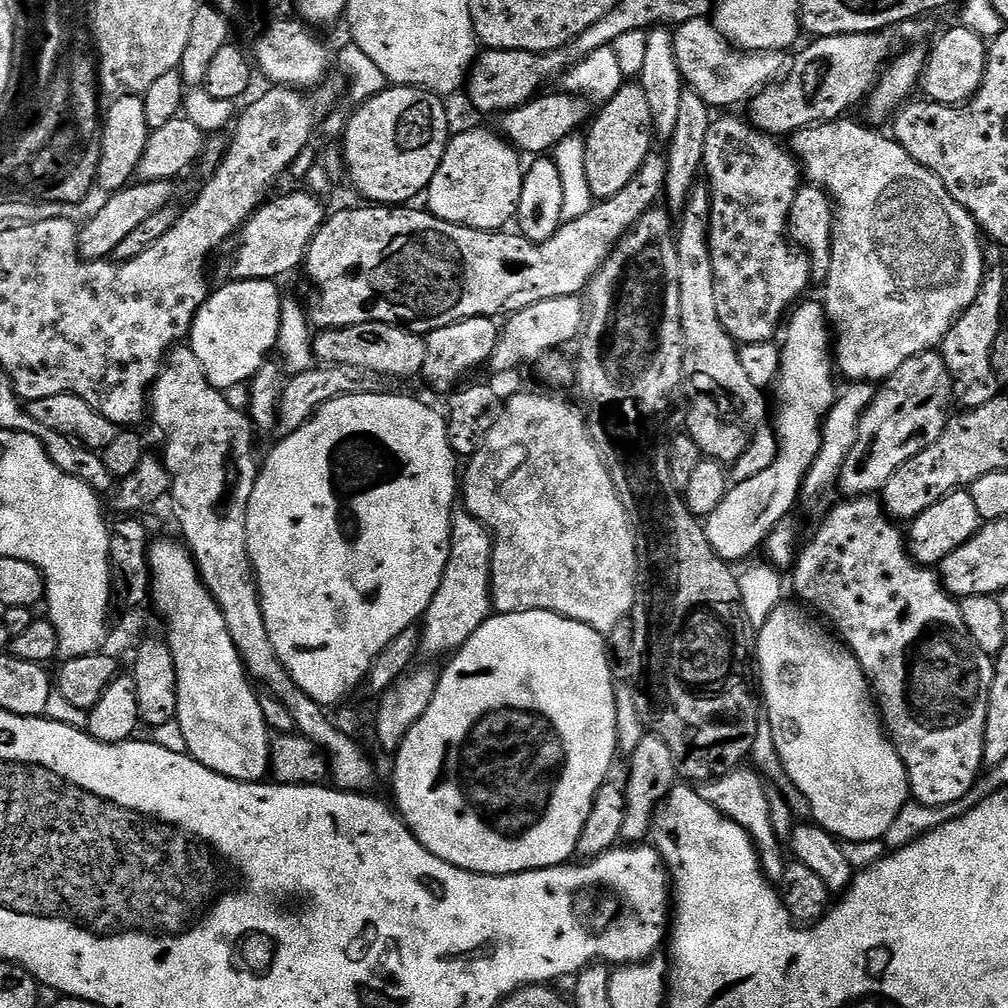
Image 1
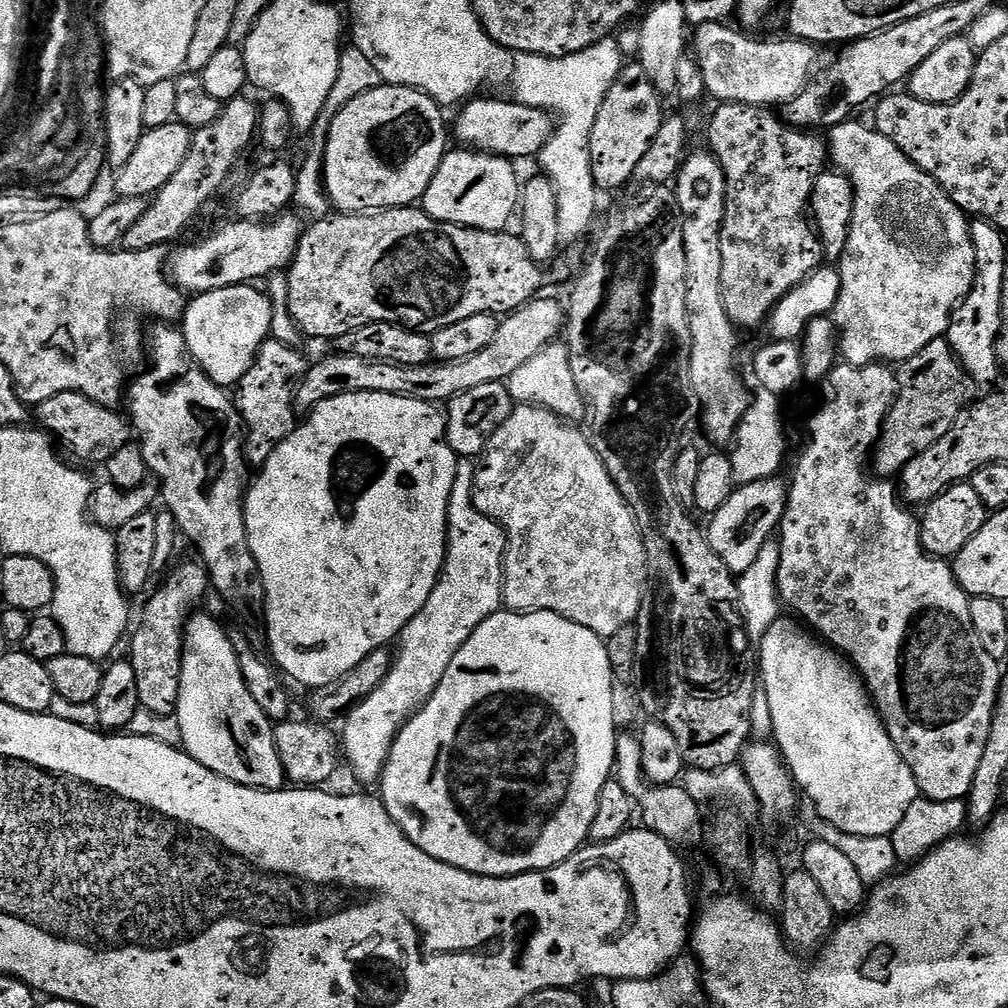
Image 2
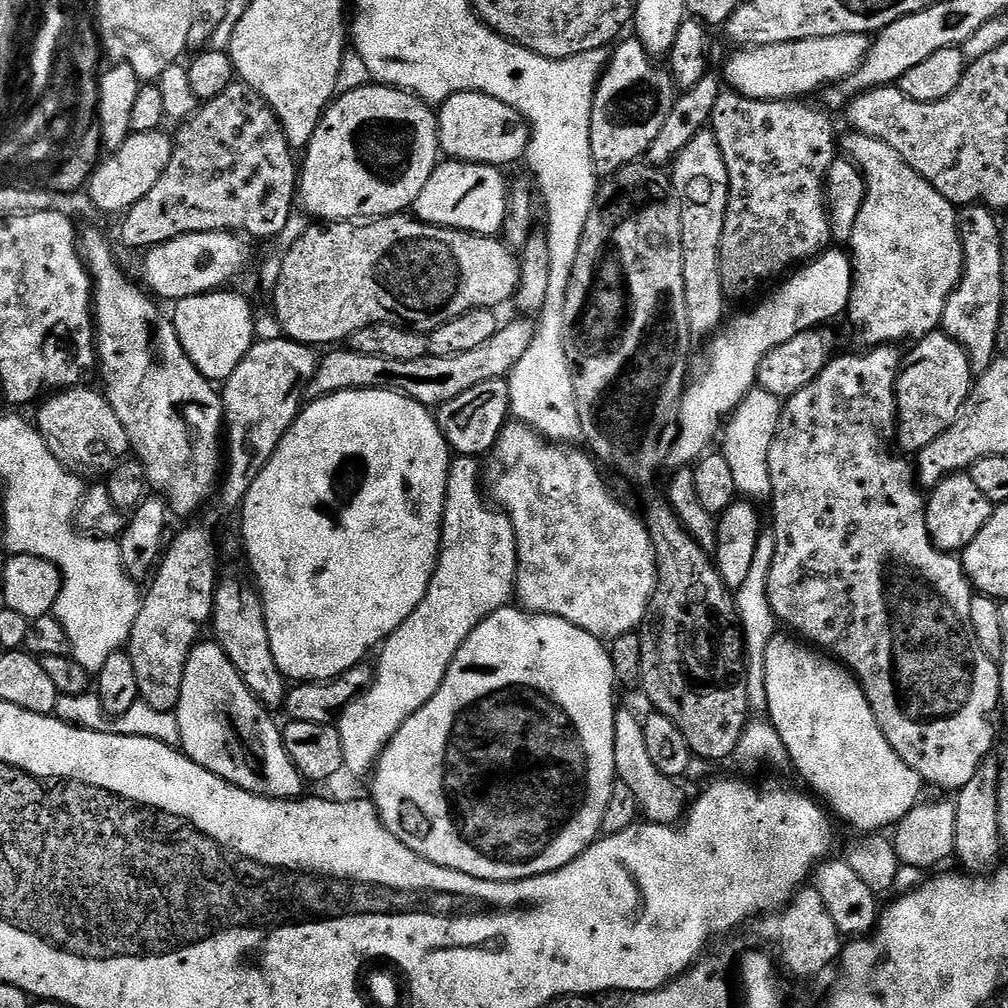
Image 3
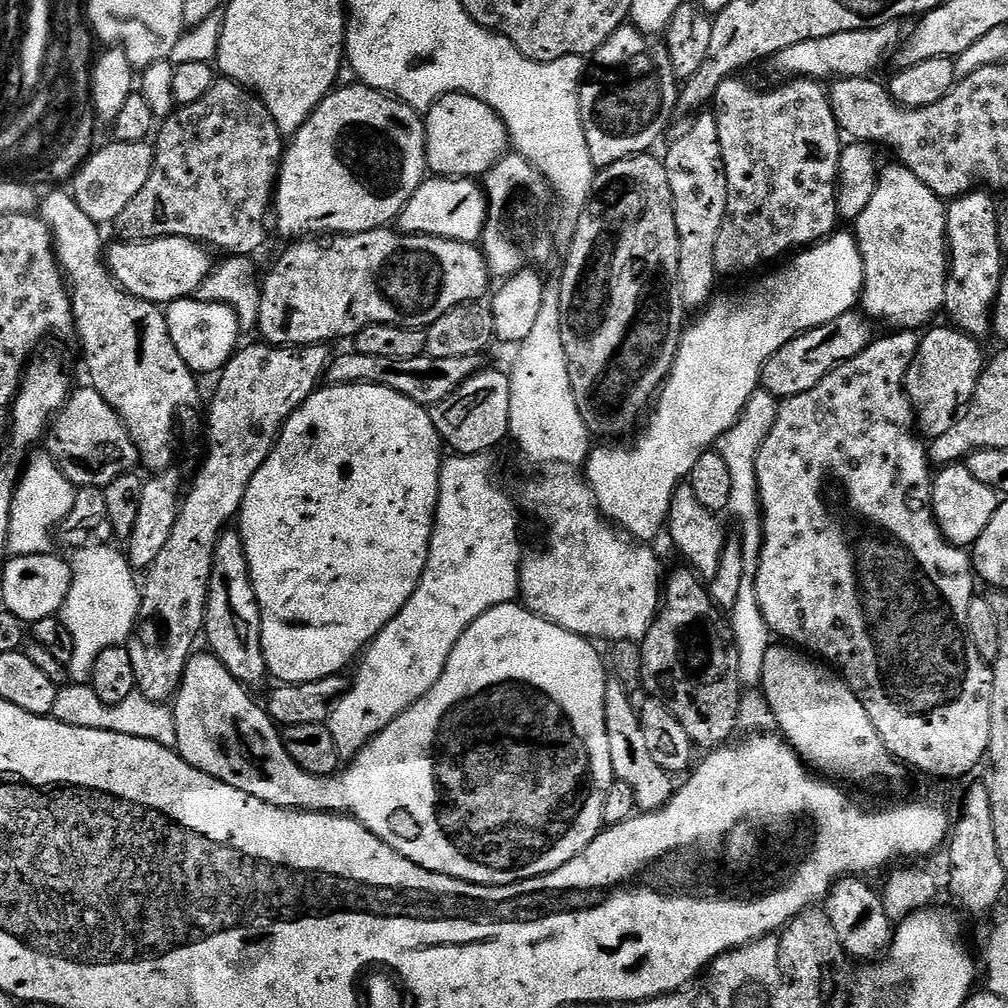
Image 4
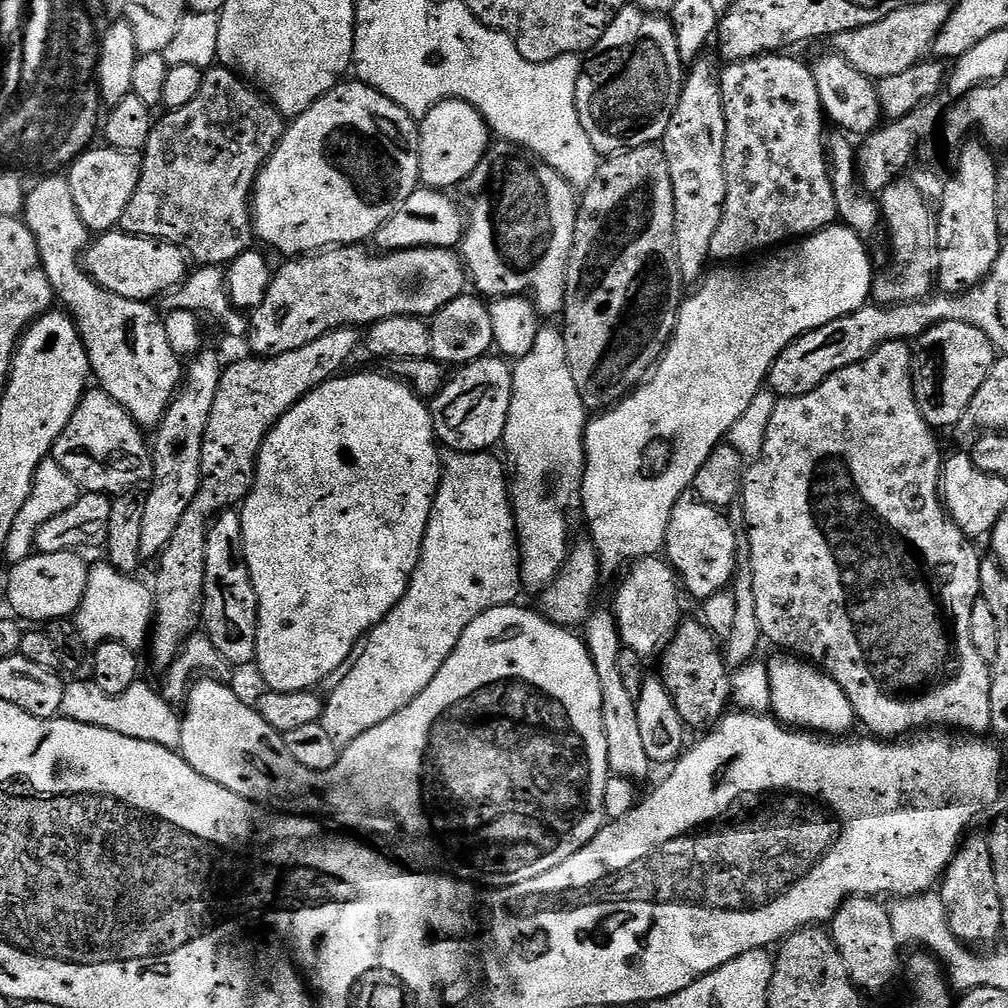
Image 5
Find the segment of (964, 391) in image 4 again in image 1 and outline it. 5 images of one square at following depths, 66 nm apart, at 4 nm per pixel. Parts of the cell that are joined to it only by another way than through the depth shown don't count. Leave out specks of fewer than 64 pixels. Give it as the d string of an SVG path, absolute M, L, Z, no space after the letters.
M939 351L923 352L906 361L893 376L883 381L882 387L877 391L875 399L872 400L872 405L864 411L864 416L860 420L856 445L844 459L844 465L840 467L839 491L844 491L845 497L859 498L872 496L883 490L886 482L890 482L894 470L898 470L898 466L910 462L910 458L914 458L914 454L922 454L922 450L926 450L926 446L938 442L938 438L948 426L950 413L953 411L953 409L951 410L952 404L954 408L952 375Z

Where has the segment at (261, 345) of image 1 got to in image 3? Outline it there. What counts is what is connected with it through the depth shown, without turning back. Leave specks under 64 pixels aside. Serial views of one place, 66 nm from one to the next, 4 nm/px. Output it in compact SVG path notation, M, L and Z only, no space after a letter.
M217 290L179 300L173 305L174 314L172 313L171 317L175 332L187 356L198 367L199 372L213 382L228 380L256 340L254 314L249 302L244 297L228 291L232 290Z

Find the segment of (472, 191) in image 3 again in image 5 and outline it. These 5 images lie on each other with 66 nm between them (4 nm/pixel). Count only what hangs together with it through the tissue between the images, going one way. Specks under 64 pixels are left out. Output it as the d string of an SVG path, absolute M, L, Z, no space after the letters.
M417 187L406 202L376 231L374 244L381 253L397 252L403 248L451 248L459 245L466 227L465 217L456 209L451 195L435 188Z

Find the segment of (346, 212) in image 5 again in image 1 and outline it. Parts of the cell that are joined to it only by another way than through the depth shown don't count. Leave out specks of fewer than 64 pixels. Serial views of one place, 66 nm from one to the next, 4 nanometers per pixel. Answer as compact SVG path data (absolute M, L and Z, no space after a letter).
M388 86L384 91L372 96L369 100L361 103L356 108L357 112L352 112L347 117L347 124L345 126L344 133L342 135L342 155L344 158L344 166L346 169L347 179L352 179L352 184L365 196L365 201L371 202L376 206L404 206L412 200L416 195L423 193L428 187L428 183L434 178L434 174L438 170L438 166L442 162L444 152L448 148L448 142L450 139L450 131L448 132L448 112L444 109L445 101L441 97L437 96L434 92L429 92L423 88L414 88L411 86Z

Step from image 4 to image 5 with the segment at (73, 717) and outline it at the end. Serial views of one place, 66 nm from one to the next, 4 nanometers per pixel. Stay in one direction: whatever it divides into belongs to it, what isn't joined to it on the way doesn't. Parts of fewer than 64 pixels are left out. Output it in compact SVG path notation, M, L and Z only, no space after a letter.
M91 679L76 680L65 683L62 694L60 716L65 720L82 722L86 726L98 726L102 730L110 730L114 734L122 734L126 738L138 738L138 742L154 742L154 746L179 749L182 742L181 713L176 712L171 703L165 700L159 691L150 685L138 682L130 686L130 690L122 694L107 696L98 690Z

